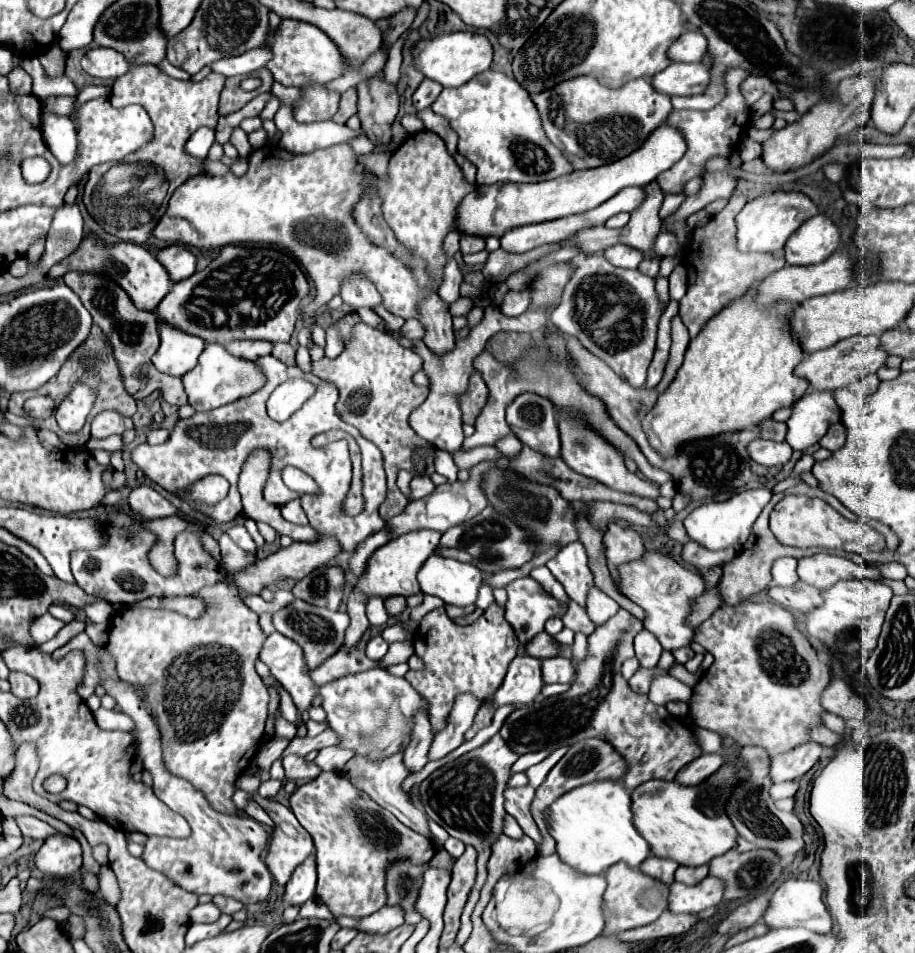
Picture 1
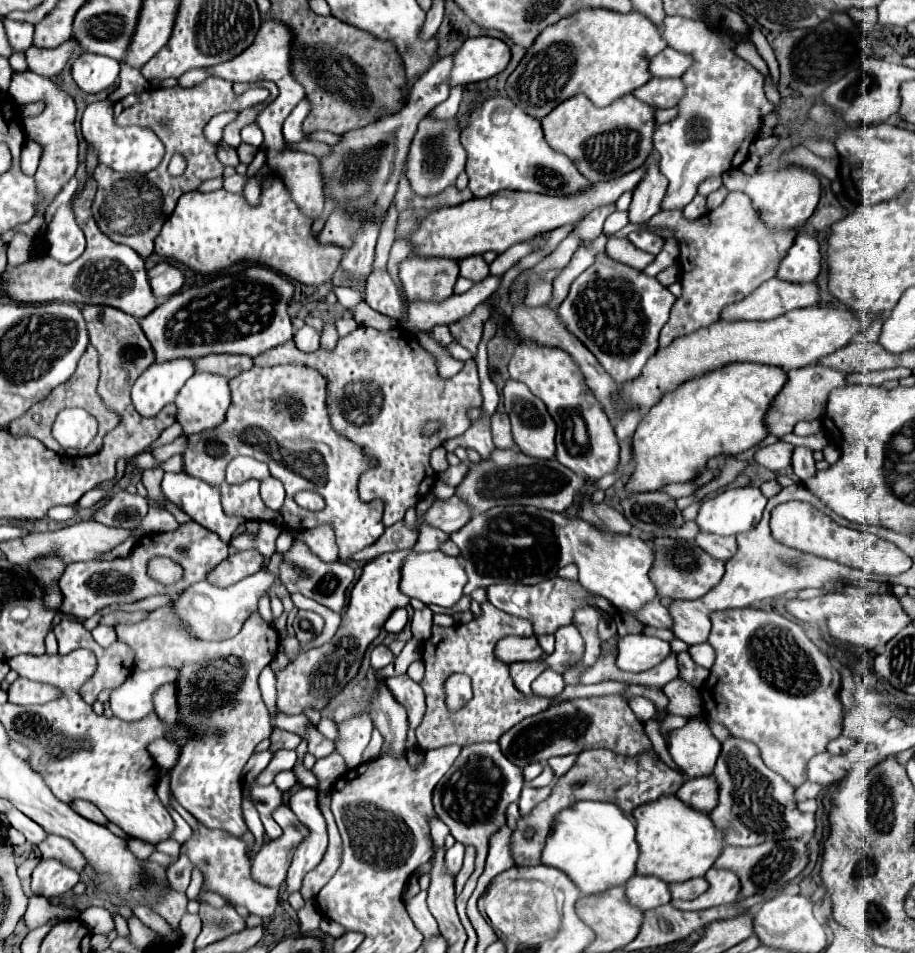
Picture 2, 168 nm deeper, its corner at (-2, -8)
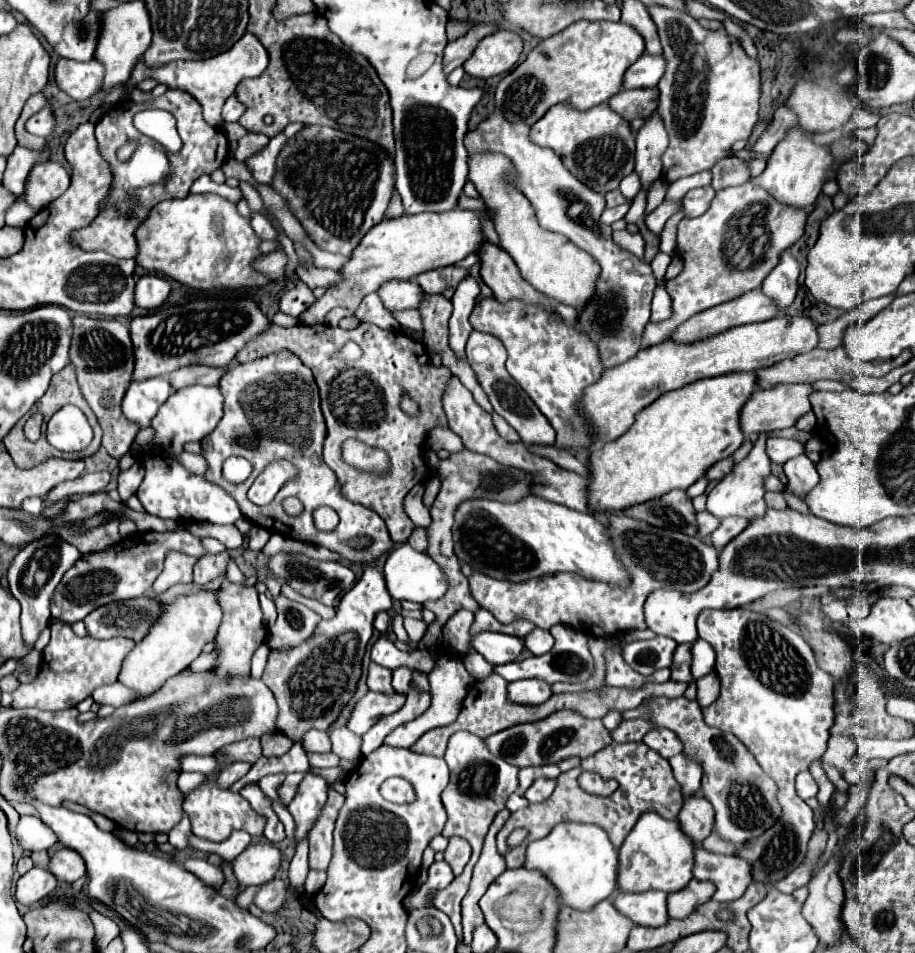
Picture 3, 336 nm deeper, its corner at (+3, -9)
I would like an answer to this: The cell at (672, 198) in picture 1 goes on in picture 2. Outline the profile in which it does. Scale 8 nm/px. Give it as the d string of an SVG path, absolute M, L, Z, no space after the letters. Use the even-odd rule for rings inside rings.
M730 191L720 207L708 211L704 217L688 221L682 210L656 213L646 227L670 229L680 245L680 285L682 295L670 311L668 323L660 331L660 345L670 345L676 337L688 335L720 319L720 311L736 301L742 301L764 281L772 279L796 231L772 231L762 225L752 199L742 191Z

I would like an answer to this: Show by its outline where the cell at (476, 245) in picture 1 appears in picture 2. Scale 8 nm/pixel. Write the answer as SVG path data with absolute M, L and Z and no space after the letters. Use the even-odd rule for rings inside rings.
M480 255L460 259L458 265L460 265L460 277L470 279L470 281L474 281L474 283L480 283L480 281L484 281L484 279L490 275L488 263L486 263Z

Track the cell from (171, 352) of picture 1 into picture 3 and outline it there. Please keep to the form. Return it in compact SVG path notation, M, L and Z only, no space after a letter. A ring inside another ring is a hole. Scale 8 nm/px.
M165 376L131 382L123 398L123 414L131 422L137 422L141 428L147 428L151 418L157 414L159 406L171 396L171 392L173 386Z

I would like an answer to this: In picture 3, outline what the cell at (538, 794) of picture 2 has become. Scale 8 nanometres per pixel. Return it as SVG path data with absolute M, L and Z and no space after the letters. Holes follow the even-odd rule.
M539 776L527 790L525 790L525 798L529 800L529 804L539 804L543 800L547 800L551 796L555 788L555 780L549 780L549 778L543 778Z

